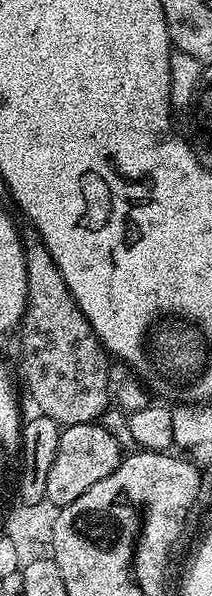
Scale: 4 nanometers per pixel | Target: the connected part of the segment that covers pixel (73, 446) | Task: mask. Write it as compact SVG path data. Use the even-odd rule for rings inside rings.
M99 421L63 427L57 441L57 457L53 457L53 466L49 468L49 477L45 480L46 502L58 509L77 501L85 489L109 477L109 473L119 467L124 455L125 451L119 446L118 438Z

